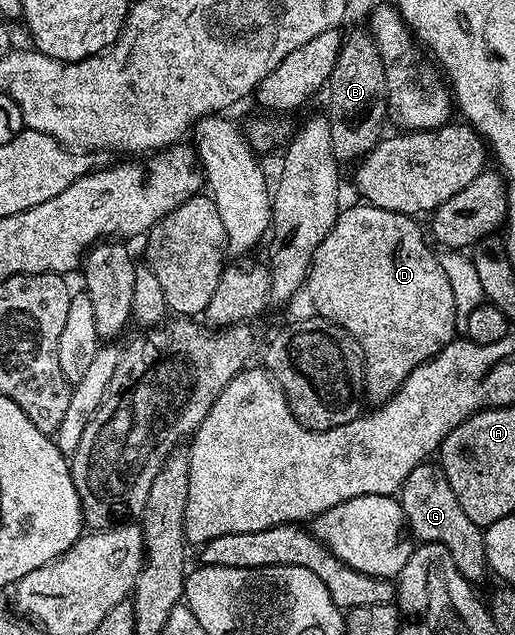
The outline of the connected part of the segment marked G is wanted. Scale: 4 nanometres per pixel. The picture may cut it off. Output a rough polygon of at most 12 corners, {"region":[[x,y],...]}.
{"region":[[434,463],[404,479],[402,510],[419,542],[448,547],[460,575],[488,577],[486,534]]}

